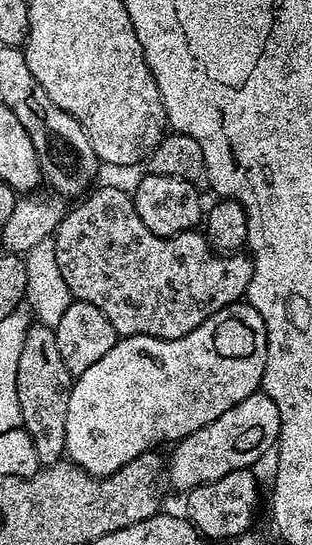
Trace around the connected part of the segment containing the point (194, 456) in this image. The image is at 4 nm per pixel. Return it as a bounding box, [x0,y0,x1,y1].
[168,392,280,490]

